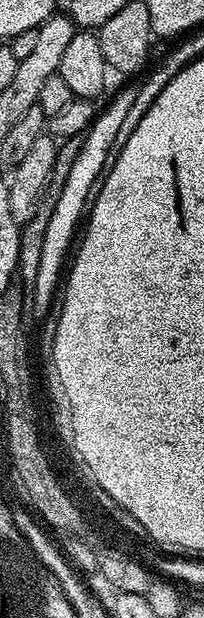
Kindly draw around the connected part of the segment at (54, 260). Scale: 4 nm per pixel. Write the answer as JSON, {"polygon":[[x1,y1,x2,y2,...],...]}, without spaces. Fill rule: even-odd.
{"polygon":[[137,84,128,85,111,101,106,111,101,110,88,132,83,136,82,147,78,151,78,159,74,159,74,167,66,179,66,187,62,187,62,195,58,199,58,207,54,207,54,215,50,215,50,224,46,226,46,240,42,242,42,263,38,267,38,287,34,287,34,311,31,316,43,319,50,307,50,295,54,295,54,287,58,279,58,271,62,267,62,255,66,255,66,247,70,239,77,236,78,226,82,221,82,203,86,203,86,195,90,191,93,180,99,173,105,172,114,148,117,146,118,130,122,127,131,104,137,98]]}

